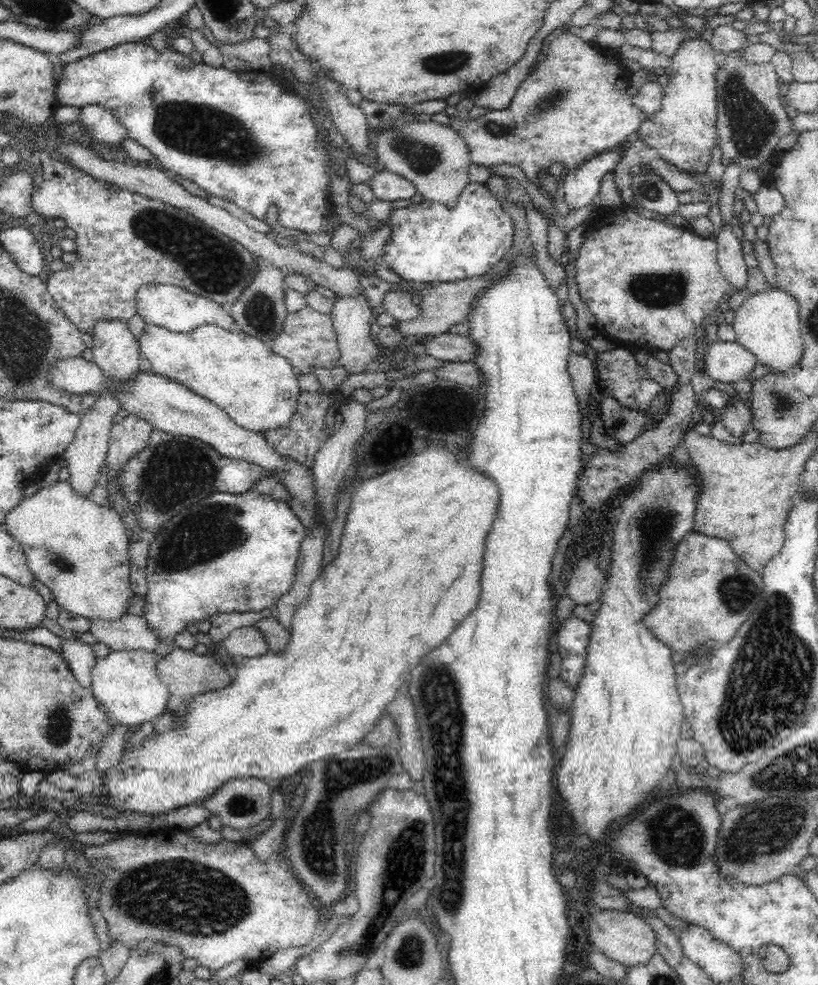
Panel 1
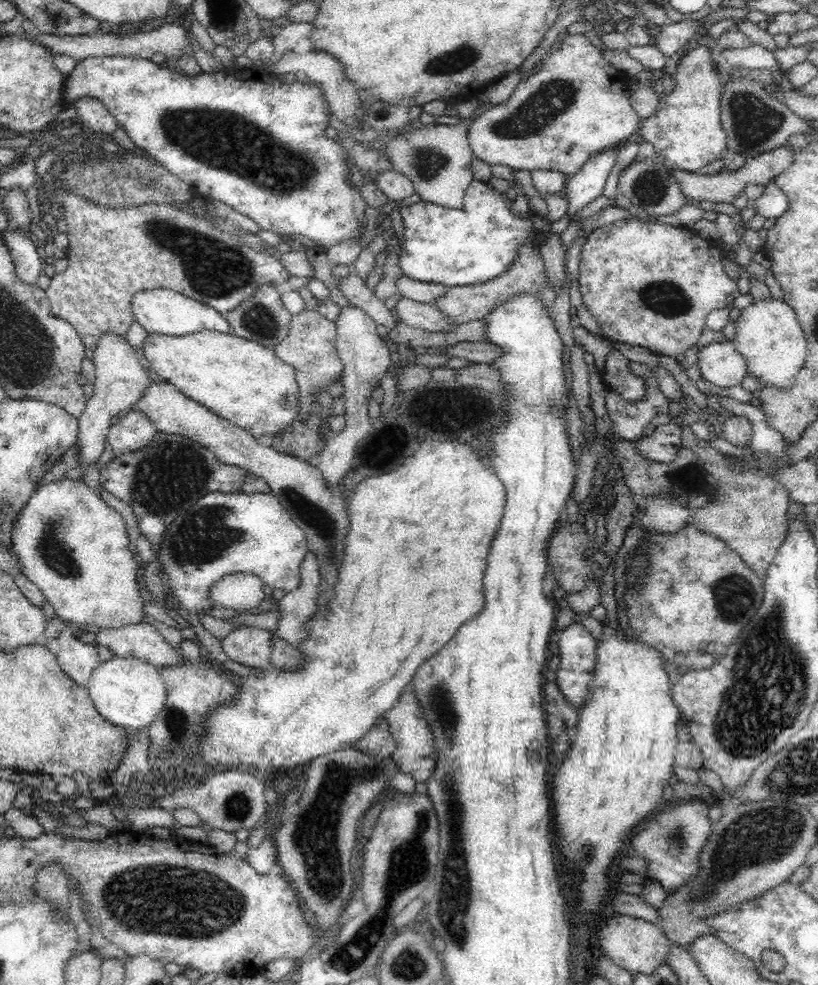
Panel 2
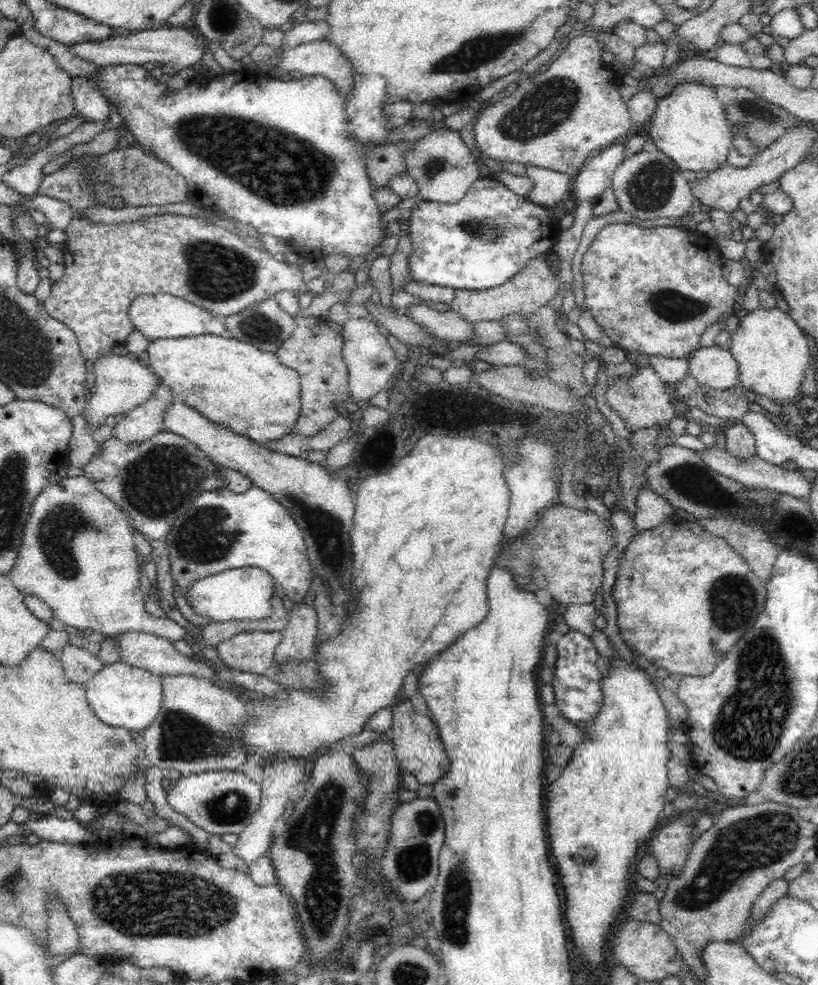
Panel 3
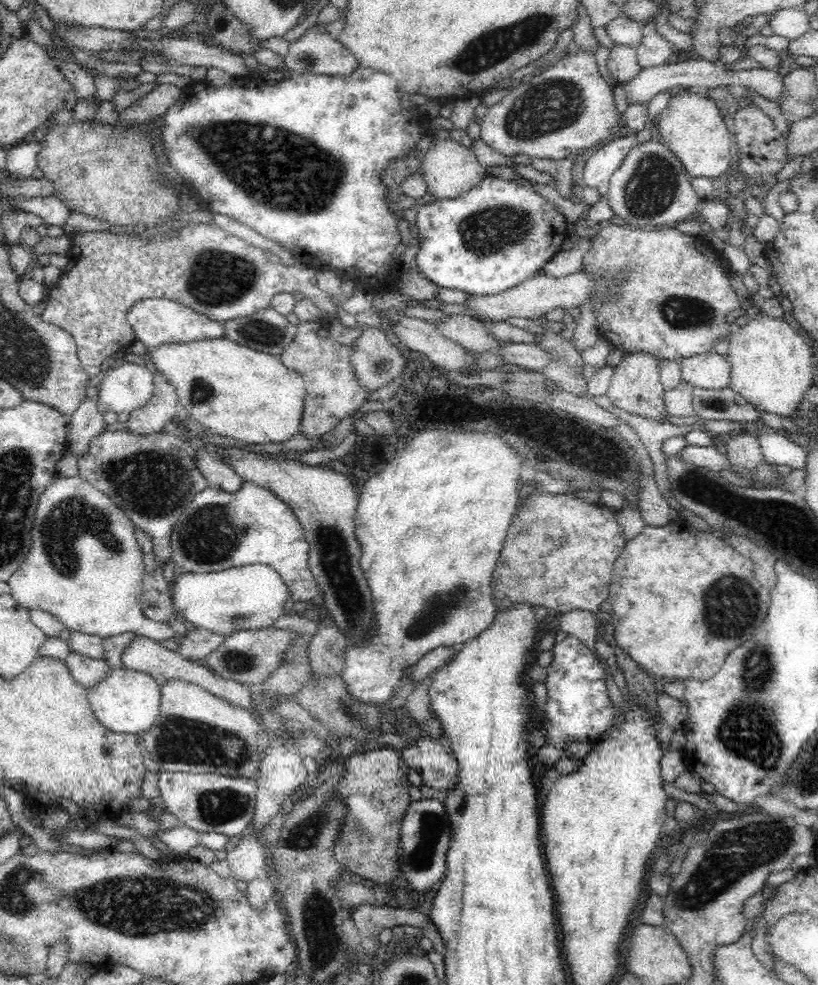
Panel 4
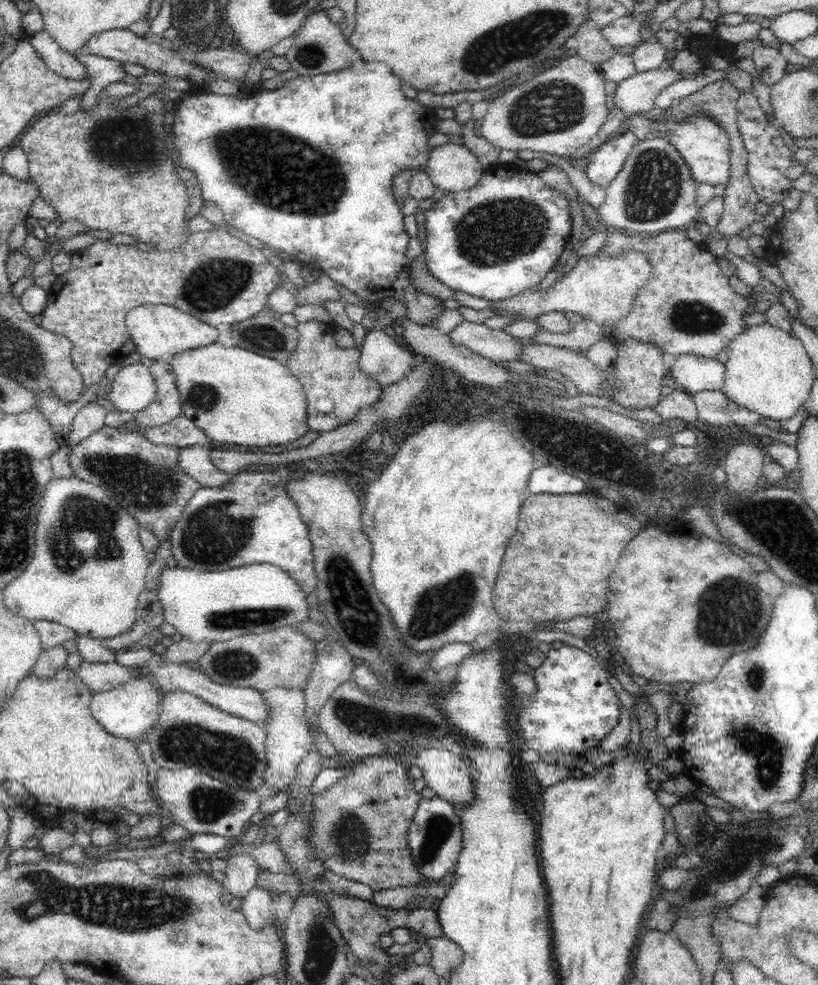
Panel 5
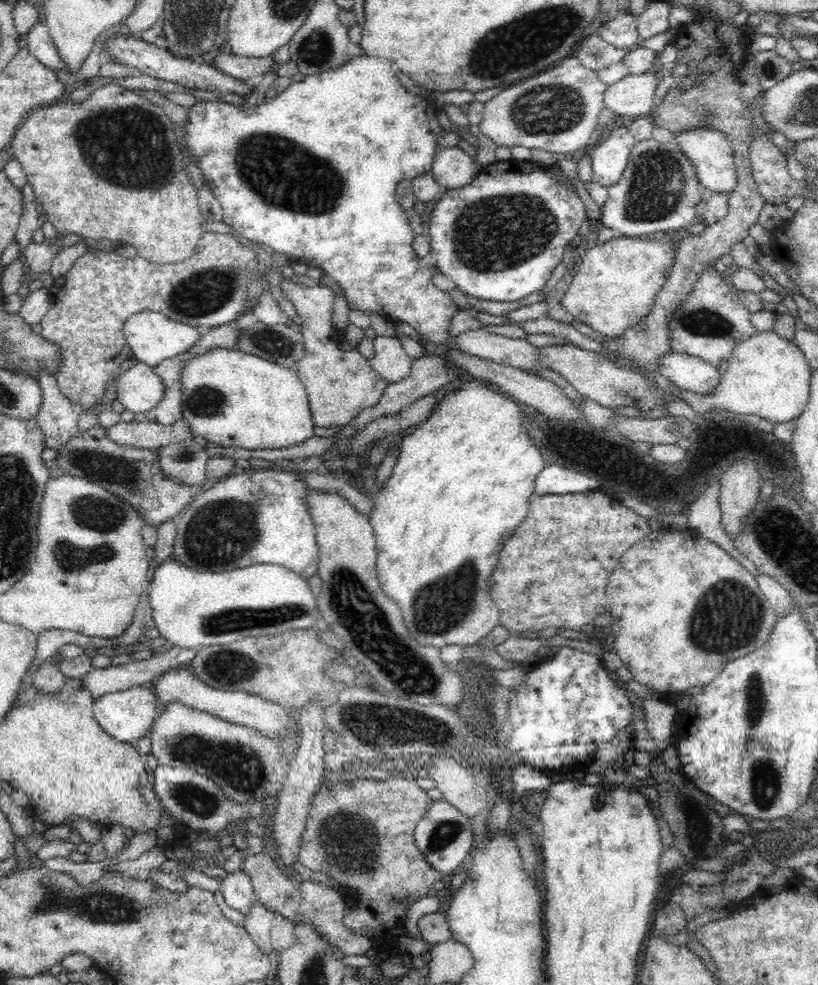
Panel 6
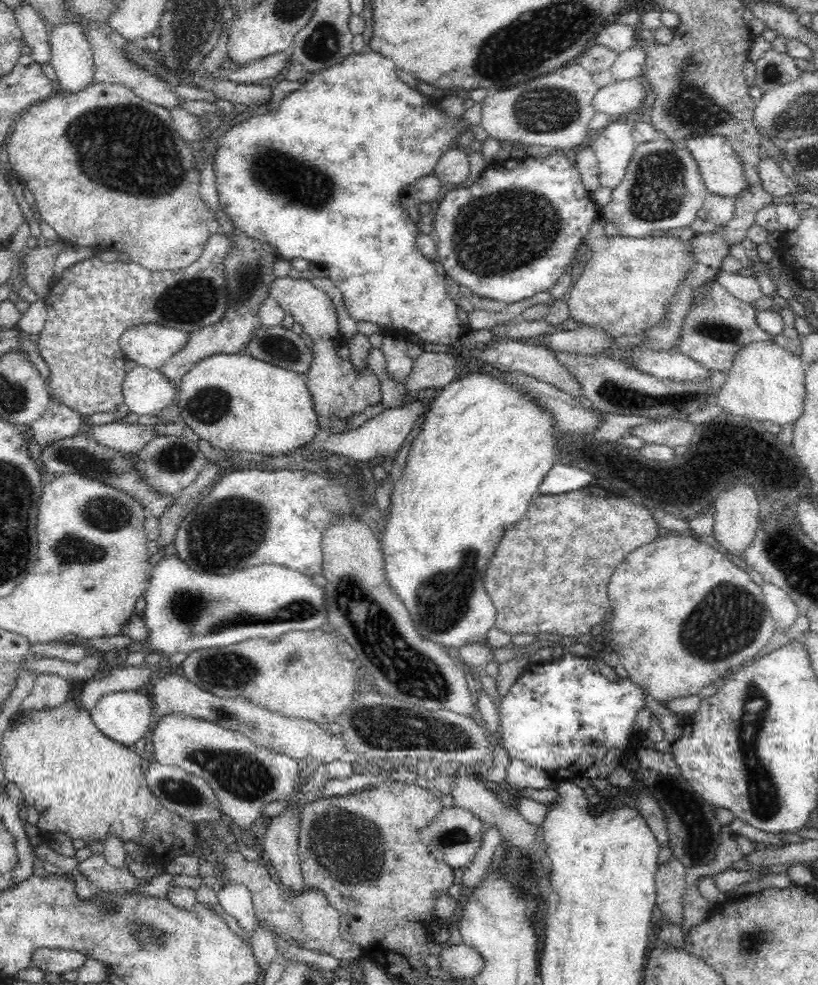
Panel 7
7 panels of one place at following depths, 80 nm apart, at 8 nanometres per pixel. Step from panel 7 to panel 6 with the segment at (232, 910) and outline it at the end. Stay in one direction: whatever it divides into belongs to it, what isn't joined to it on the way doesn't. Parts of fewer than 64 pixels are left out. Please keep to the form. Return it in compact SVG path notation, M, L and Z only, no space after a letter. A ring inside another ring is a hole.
M242 869L223 879L223 882L220 883L220 893L228 908L232 908L248 918L248 914L252 912L252 906L254 906L254 897L250 879L245 876Z

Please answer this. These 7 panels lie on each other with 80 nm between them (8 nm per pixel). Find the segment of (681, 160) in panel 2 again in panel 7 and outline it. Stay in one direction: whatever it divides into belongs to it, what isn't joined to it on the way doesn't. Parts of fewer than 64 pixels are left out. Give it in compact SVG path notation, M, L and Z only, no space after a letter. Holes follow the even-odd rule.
M699 136L685 141L698 163L708 193L736 197L750 190L744 162L733 144L722 136Z

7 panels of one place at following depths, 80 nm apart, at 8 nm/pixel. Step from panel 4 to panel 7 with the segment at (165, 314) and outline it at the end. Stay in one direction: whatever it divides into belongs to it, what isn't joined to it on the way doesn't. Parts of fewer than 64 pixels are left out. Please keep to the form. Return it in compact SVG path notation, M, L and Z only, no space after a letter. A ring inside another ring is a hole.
M138 325L126 330L118 345L126 360L150 370L160 369L188 340L183 330L168 329L162 325Z

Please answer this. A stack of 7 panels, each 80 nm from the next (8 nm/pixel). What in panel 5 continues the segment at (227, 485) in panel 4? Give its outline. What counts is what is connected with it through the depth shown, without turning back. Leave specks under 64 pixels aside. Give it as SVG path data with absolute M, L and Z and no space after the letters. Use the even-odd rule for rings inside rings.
M194 444L178 448L177 466L201 487L224 486L234 476L219 472L210 462L211 449Z

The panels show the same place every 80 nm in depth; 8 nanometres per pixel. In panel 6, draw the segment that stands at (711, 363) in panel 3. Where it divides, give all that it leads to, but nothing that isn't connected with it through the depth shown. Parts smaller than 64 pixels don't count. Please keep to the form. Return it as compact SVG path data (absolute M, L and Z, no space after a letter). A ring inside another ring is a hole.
M672 350L656 360L659 373L681 390L710 395L718 386L718 367L704 360Z

